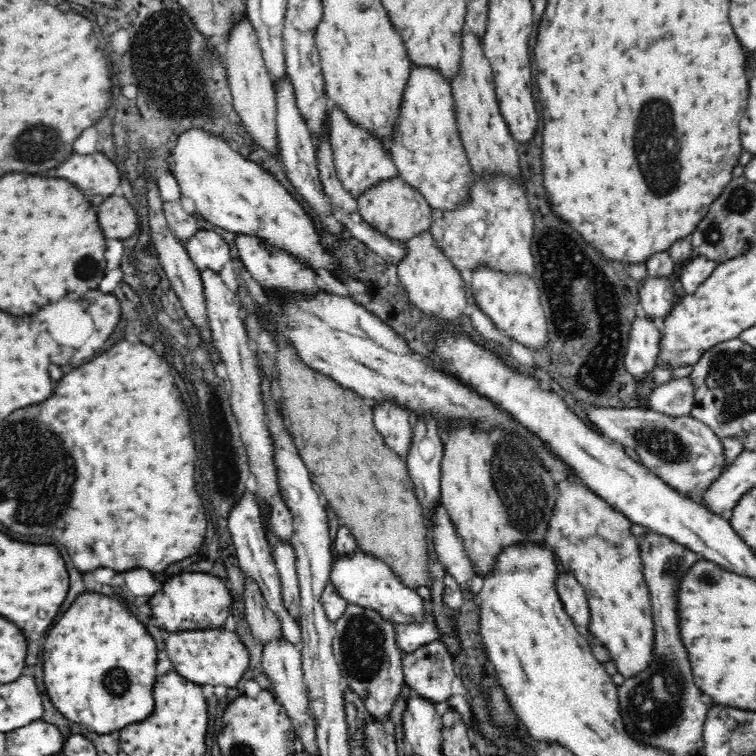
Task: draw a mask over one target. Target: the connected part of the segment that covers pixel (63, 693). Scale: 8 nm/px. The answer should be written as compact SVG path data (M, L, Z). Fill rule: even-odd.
M82 594L62 614L44 638L44 684L54 706L72 722L96 734L110 734L128 724L142 722L154 710L154 680L156 680L156 644L146 626L132 616L122 604L100 594Z

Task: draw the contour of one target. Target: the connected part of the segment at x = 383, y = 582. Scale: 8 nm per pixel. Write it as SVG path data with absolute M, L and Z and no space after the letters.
M354 550L352 554L338 555L333 561L330 582L336 587L339 595L344 597L349 604L371 608L382 618L394 624L410 624L424 620L424 600L415 589L407 587L398 575L383 561L370 553Z

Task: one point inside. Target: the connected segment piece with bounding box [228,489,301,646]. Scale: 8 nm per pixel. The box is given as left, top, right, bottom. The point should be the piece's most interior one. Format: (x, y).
(255, 556)

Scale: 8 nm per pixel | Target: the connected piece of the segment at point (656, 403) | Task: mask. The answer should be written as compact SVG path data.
M690 377L670 379L654 389L644 405L650 410L675 418L690 415L694 407L695 390Z

